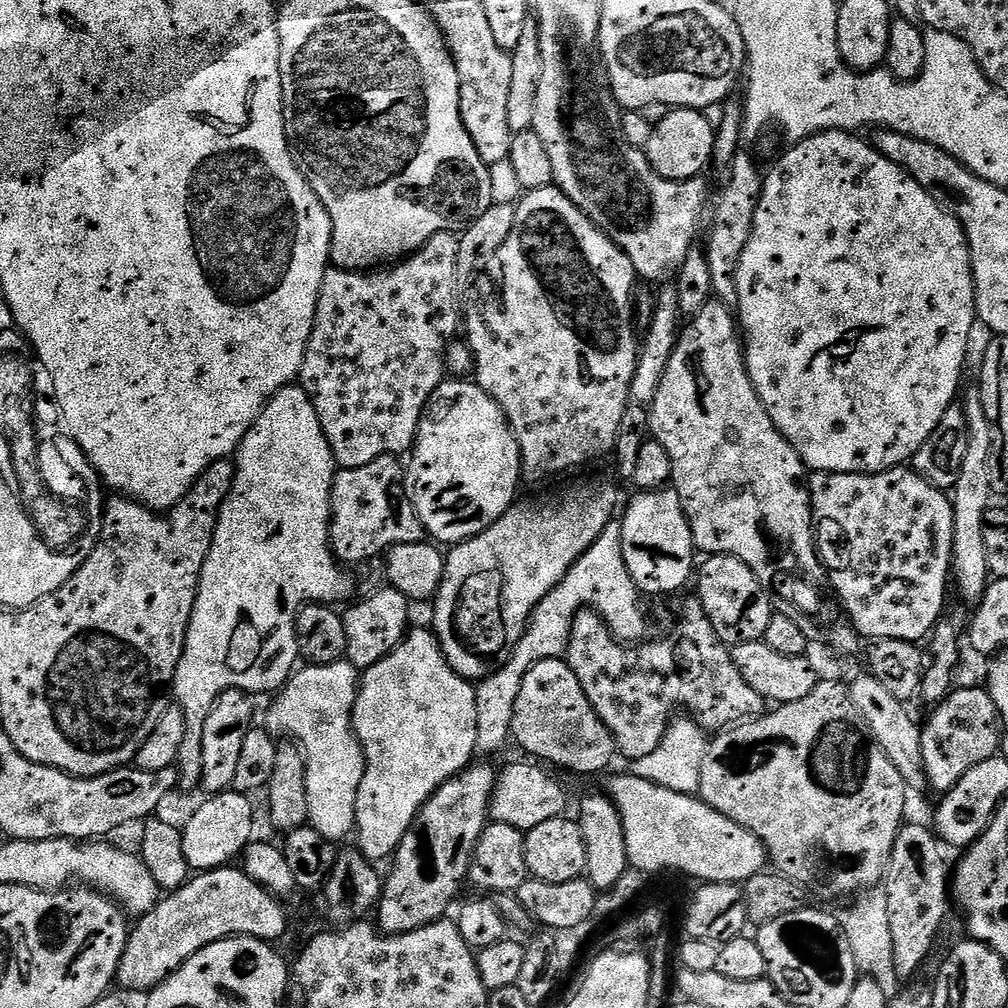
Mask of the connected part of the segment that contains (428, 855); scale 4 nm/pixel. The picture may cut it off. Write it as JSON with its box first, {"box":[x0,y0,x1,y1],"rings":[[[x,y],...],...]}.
{"box":[374,762,498,932],"rings":[[[473,762],[445,782],[422,806],[416,820],[406,830],[406,838],[398,846],[395,856],[391,857],[392,869],[386,872],[384,891],[380,893],[380,902],[374,909],[374,920],[381,932],[409,932],[418,930],[430,922],[441,919],[444,912],[452,904],[452,899],[460,892],[460,887],[468,880],[468,867],[472,864],[472,855],[476,849],[482,830],[490,823],[488,807],[494,794],[494,786],[498,775],[491,763]]]}

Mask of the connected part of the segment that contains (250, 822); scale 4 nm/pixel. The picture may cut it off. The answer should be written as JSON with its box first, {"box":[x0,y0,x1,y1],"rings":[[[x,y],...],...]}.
{"box":[182,790,256,873],"rings":[[[229,790],[227,792],[217,792],[207,797],[208,801],[193,814],[188,820],[188,825],[183,825],[182,831],[182,850],[186,850],[186,862],[189,869],[195,870],[197,873],[209,872],[212,868],[223,868],[231,865],[232,860],[241,855],[244,849],[252,843],[256,828],[256,816],[252,813],[252,804],[247,795],[243,792]]]}

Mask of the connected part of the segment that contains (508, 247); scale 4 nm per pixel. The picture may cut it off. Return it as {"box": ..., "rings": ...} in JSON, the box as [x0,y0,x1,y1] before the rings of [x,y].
{"box":[466,186,638,484],"rings":[[[555,186],[531,189],[516,204],[514,230],[510,230],[510,238],[506,238],[506,242],[502,242],[496,252],[495,264],[496,276],[500,279],[500,304],[488,304],[481,312],[472,312],[469,316],[467,313],[466,316],[468,344],[472,347],[473,358],[476,359],[474,380],[482,390],[486,390],[486,394],[490,394],[490,398],[494,398],[494,402],[498,402],[498,406],[506,414],[520,447],[523,479],[527,483],[529,480],[530,483],[536,484],[547,476],[556,476],[559,472],[580,468],[591,460],[600,460],[616,447],[618,426],[622,423],[622,413],[626,411],[630,378],[634,378],[638,355],[638,332],[636,336],[636,328],[632,325],[632,291],[635,290],[636,284],[638,285],[638,277],[624,251],[609,236],[605,236],[604,231],[585,212],[578,210],[578,206],[574,206],[574,202],[570,202],[570,198],[566,198],[566,194],[562,194]]]}

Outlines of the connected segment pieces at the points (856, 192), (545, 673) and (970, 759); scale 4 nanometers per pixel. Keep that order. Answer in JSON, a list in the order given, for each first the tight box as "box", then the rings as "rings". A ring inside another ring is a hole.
[{"box":[734,132,978,472],"rings":[[[819,132],[817,136],[807,136],[793,143],[789,147],[792,149],[766,172],[750,238],[736,271],[734,308],[738,313],[750,382],[754,382],[754,390],[774,426],[778,426],[786,442],[794,446],[812,472],[885,472],[907,465],[926,438],[938,430],[942,414],[946,414],[951,404],[957,403],[960,375],[968,356],[968,339],[972,336],[972,327],[978,324],[972,263],[964,227],[951,212],[941,208],[928,191],[918,186],[906,170],[887,160],[869,141],[867,144],[858,137],[851,132]]]},{"box":[511,658,617,776],"rings":[[[564,658],[538,662],[522,678],[518,702],[514,702],[511,739],[515,743],[517,740],[532,755],[529,757],[569,768],[572,772],[581,772],[584,776],[602,771],[611,762],[612,756],[617,755],[610,730],[602,718],[598,718],[594,706],[590,706],[590,698],[586,698],[582,682],[574,678],[574,670],[570,670]]]},{"box":[920,687,1000,794],"rings":[[[987,687],[959,688],[949,692],[942,703],[929,711],[932,713],[920,729],[922,762],[931,791],[936,791],[936,794],[949,792],[960,781],[962,774],[966,774],[966,770],[1000,752],[1000,715]]]}]

